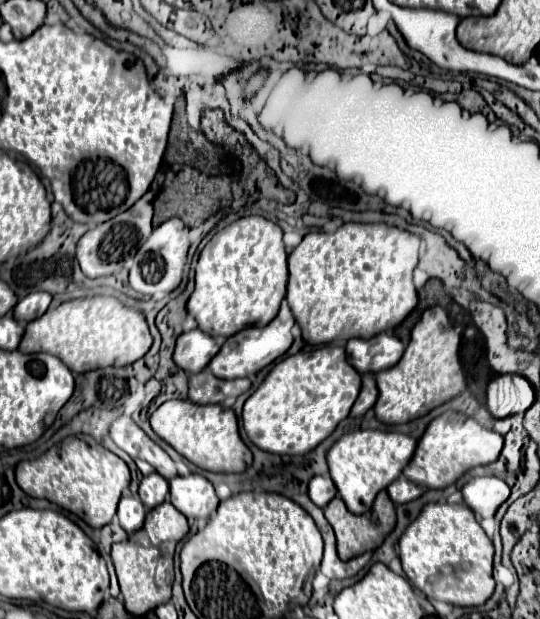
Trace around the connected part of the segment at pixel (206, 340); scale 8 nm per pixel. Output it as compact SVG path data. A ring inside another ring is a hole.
M202 330L180 334L174 350L174 362L188 374L196 374L220 352L220 344Z

